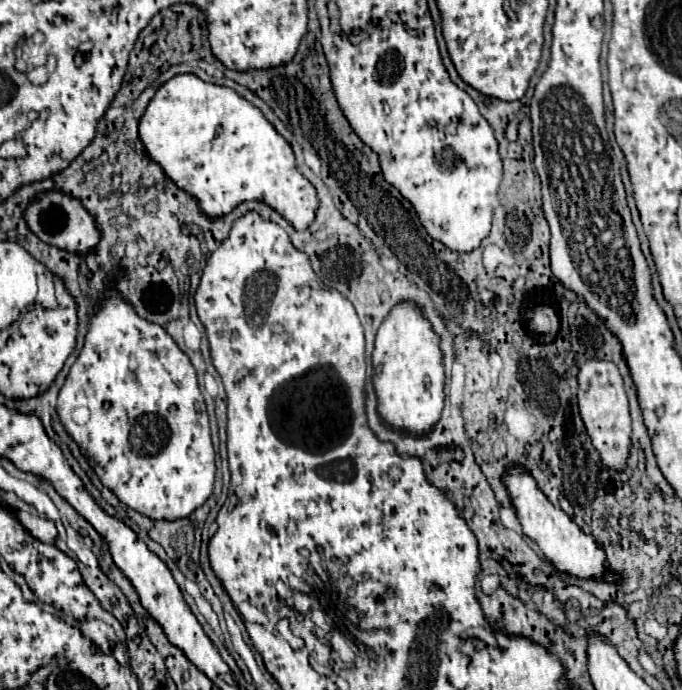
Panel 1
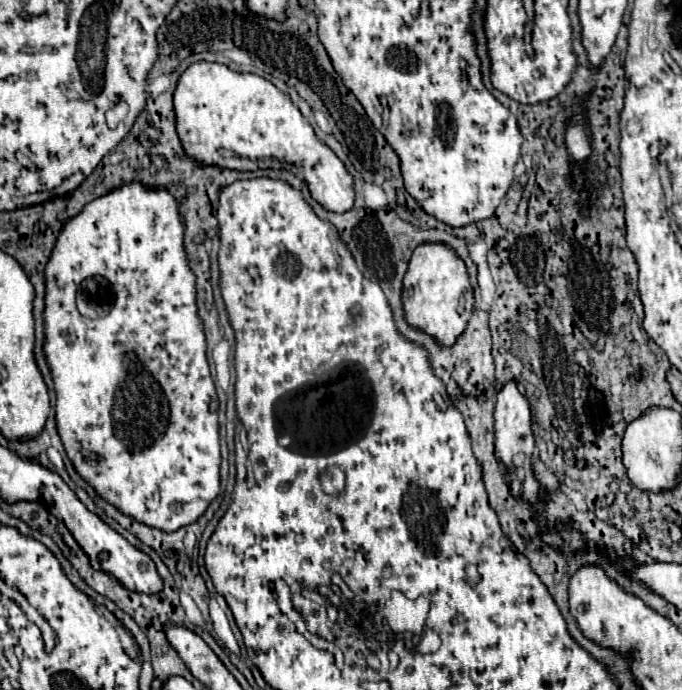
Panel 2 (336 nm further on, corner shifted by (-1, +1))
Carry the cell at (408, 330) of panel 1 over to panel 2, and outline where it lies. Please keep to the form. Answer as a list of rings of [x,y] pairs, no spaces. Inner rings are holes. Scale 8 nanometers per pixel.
[[[423,242],[413,250],[403,280],[403,308],[407,322],[435,336],[443,346],[455,344],[473,314],[473,288],[465,262],[443,242]]]

